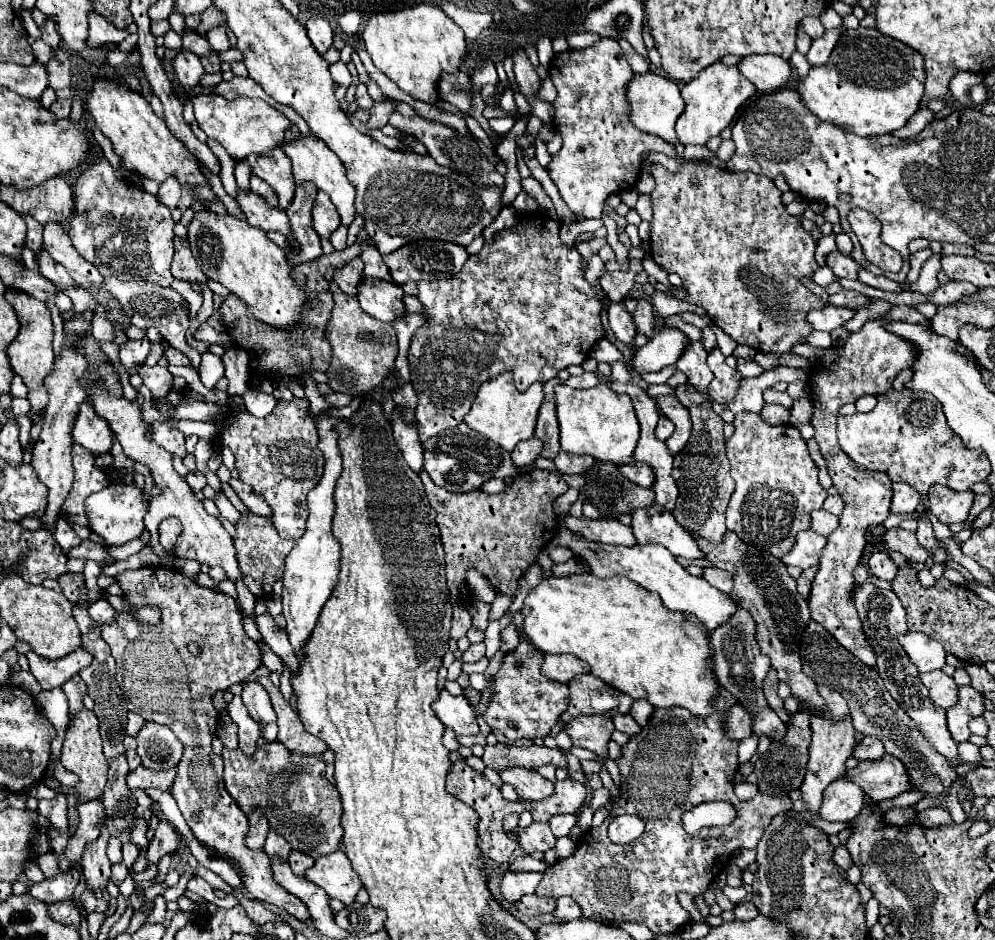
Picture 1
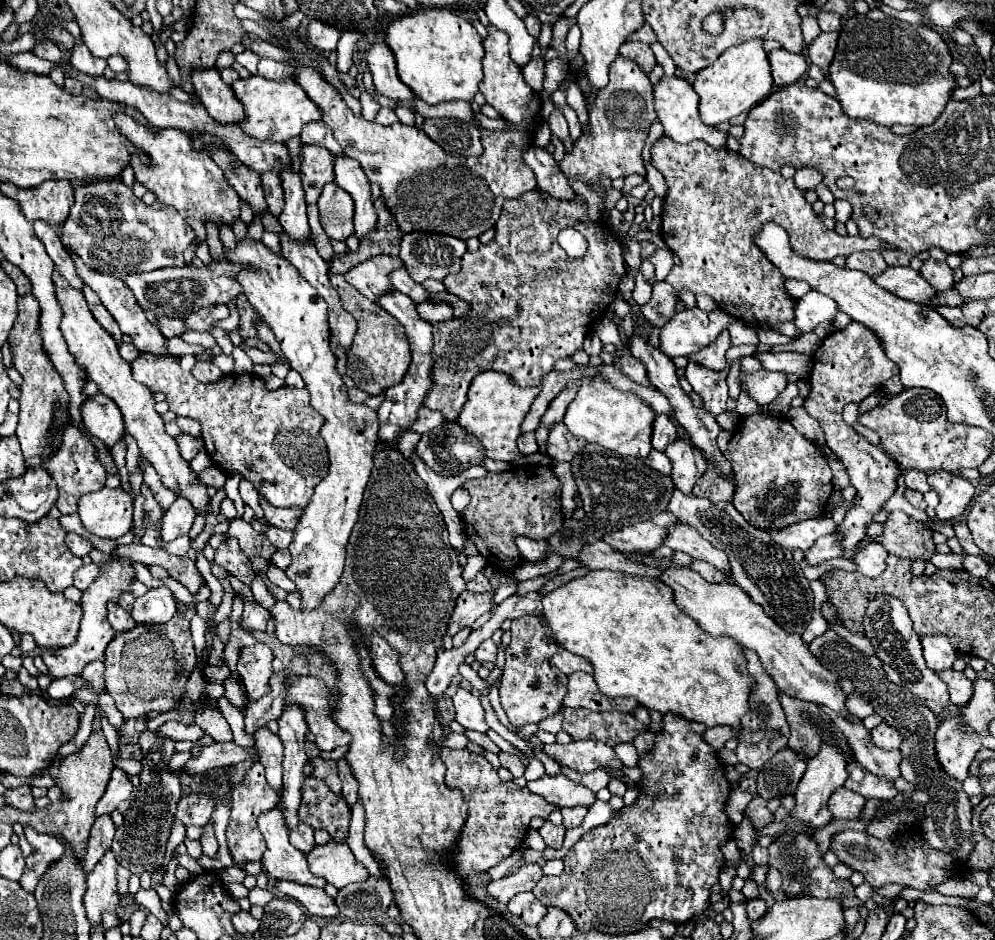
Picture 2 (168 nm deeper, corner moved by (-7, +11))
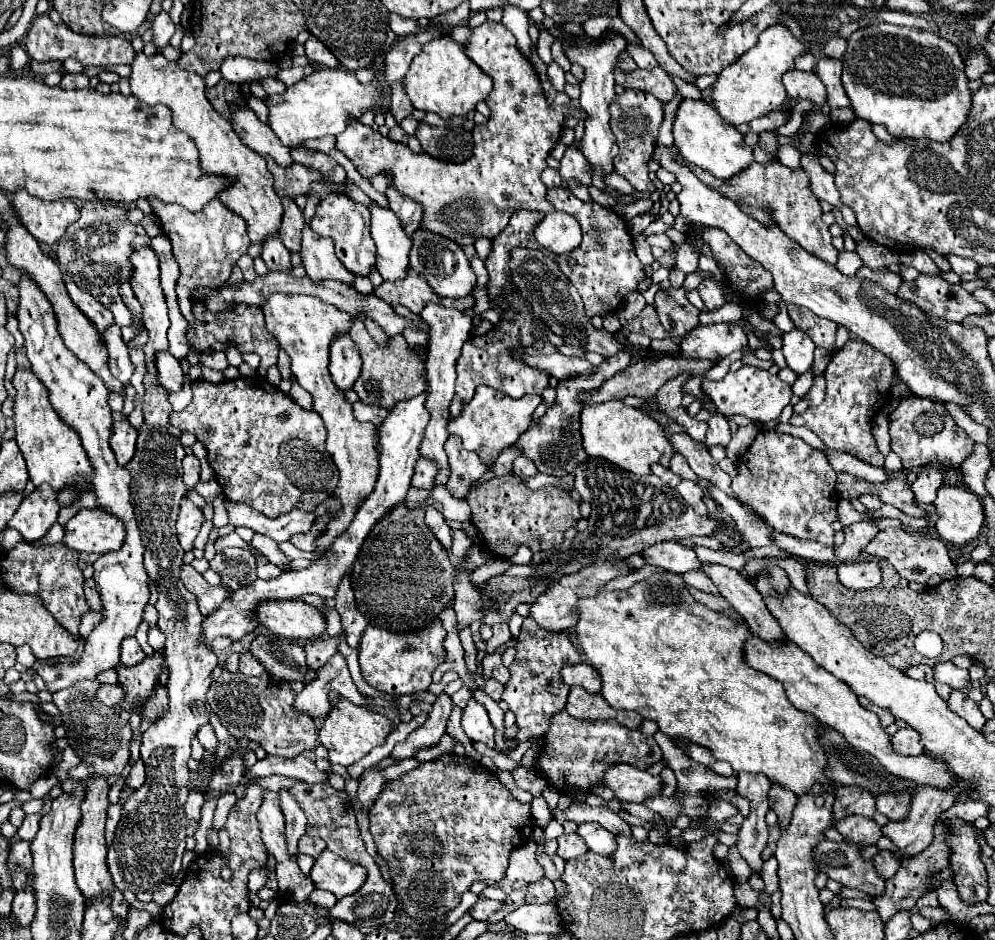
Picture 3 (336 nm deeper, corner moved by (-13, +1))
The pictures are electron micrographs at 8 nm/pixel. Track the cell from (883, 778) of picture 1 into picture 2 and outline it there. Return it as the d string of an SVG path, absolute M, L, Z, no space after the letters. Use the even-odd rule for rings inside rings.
M858 763L848 765L848 779L844 787L860 793L866 799L894 799L896 797L896 789L890 781L874 773L868 773Z

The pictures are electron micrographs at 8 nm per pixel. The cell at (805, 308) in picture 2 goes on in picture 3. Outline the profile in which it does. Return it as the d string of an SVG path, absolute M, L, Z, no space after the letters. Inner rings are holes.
M794 327L790 333L782 335L782 353L786 357L788 367L798 375L810 369L814 359L814 349L816 349L814 341L800 327Z

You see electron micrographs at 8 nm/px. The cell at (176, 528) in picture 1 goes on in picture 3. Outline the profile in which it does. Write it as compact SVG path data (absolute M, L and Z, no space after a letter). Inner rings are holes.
M184 499L180 503L180 515L178 515L178 521L176 521L178 541L180 541L184 551L190 551L194 547L194 539L196 539L202 523L204 523L202 511L190 499Z

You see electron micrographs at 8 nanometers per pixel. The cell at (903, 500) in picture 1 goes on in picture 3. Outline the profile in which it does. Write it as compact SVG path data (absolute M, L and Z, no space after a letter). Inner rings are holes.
M932 463L932 465L926 465L922 469L922 473L916 477L916 481L912 483L912 491L916 495L916 501L920 505L932 505L934 499L936 499L936 491L938 487L944 483L944 477L940 473L944 465L940 463Z

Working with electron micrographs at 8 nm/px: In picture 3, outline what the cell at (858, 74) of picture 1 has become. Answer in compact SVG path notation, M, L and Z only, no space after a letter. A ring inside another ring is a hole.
M872 23L848 37L842 85L858 119L878 123L894 137L948 141L966 121L970 89L958 49L936 33Z

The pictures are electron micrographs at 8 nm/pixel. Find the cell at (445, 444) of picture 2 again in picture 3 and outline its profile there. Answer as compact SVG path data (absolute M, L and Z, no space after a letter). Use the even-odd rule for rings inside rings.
M418 459L416 467L414 467L412 485L432 491L436 487L436 475L438 475L438 465L432 459Z

